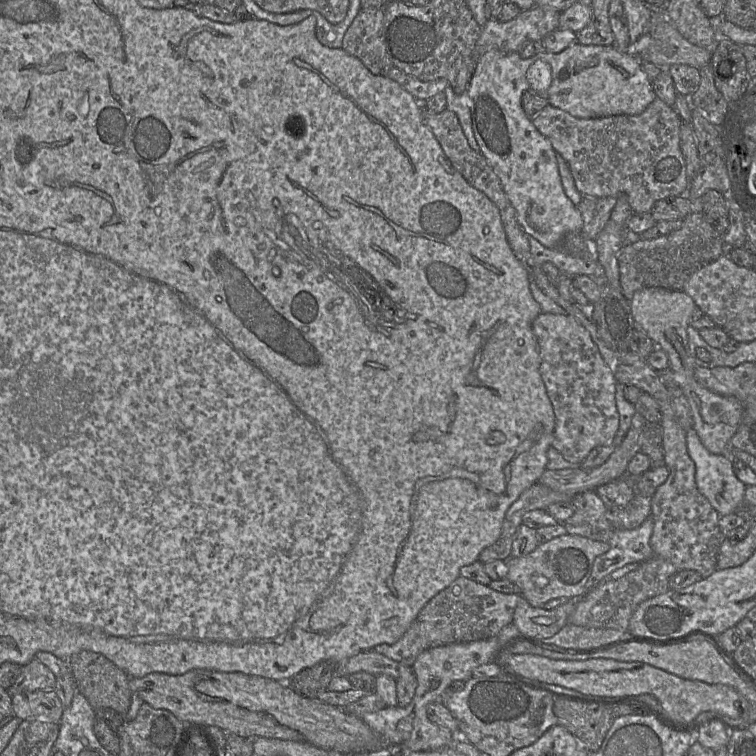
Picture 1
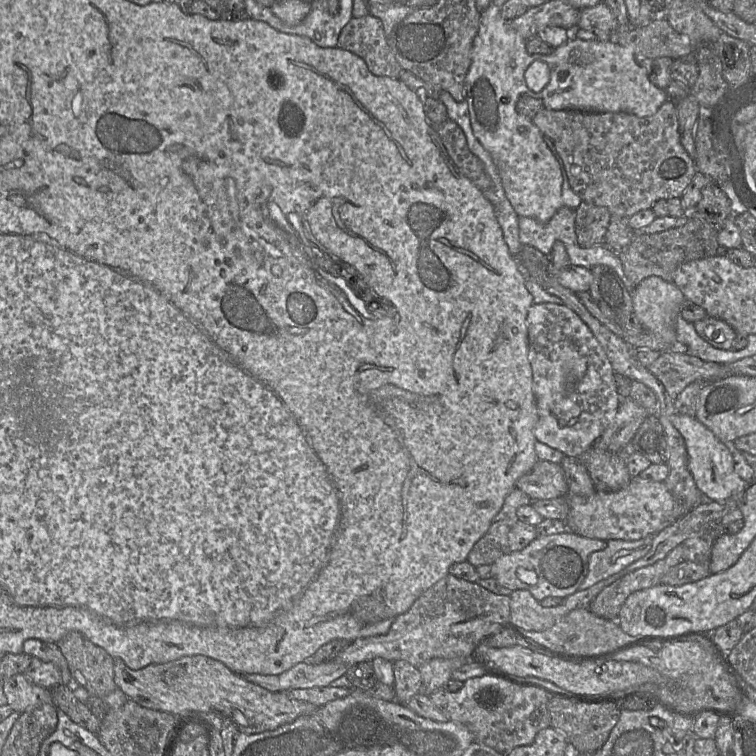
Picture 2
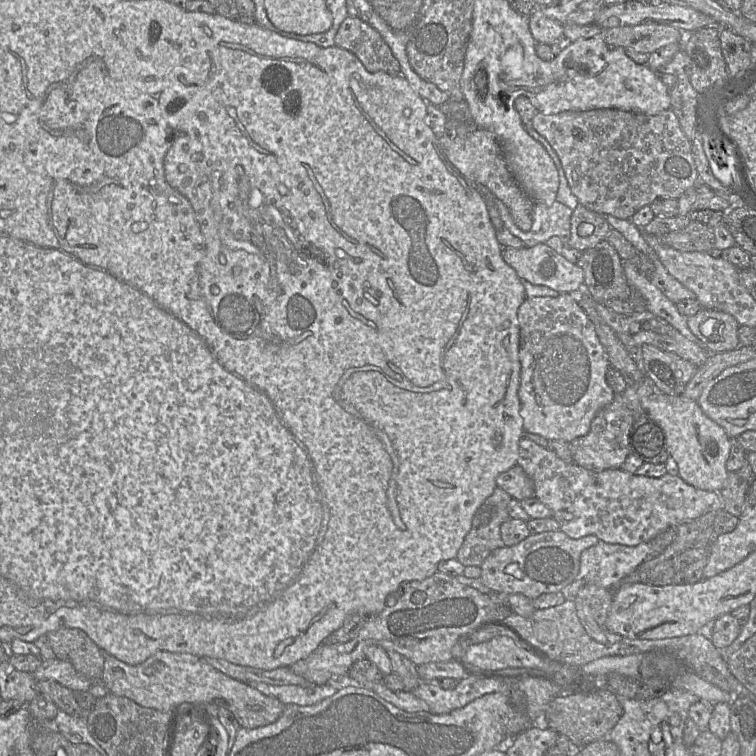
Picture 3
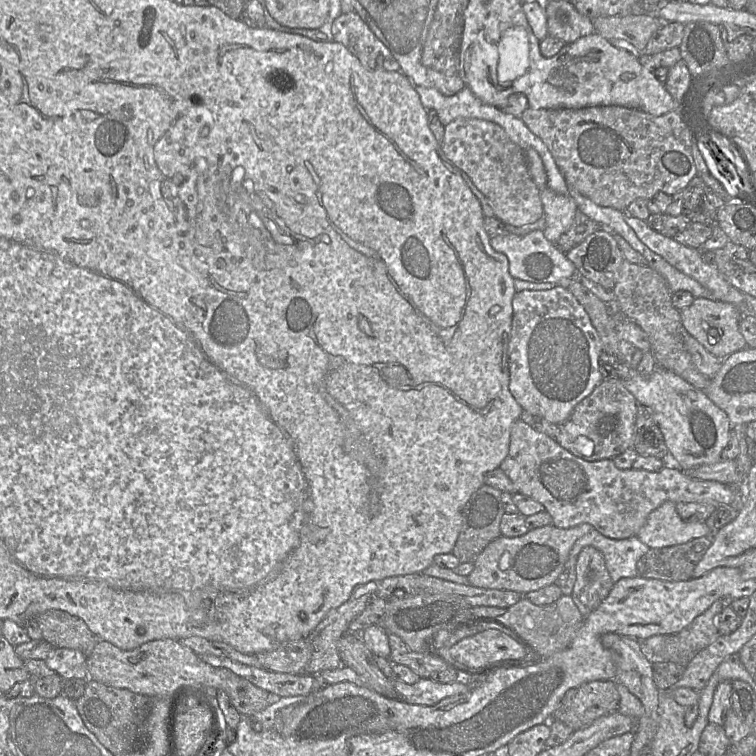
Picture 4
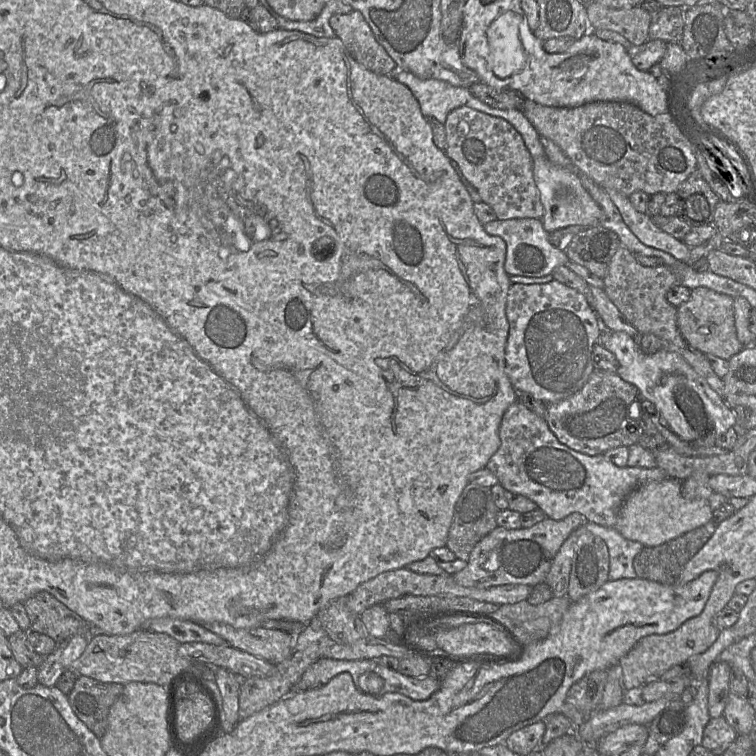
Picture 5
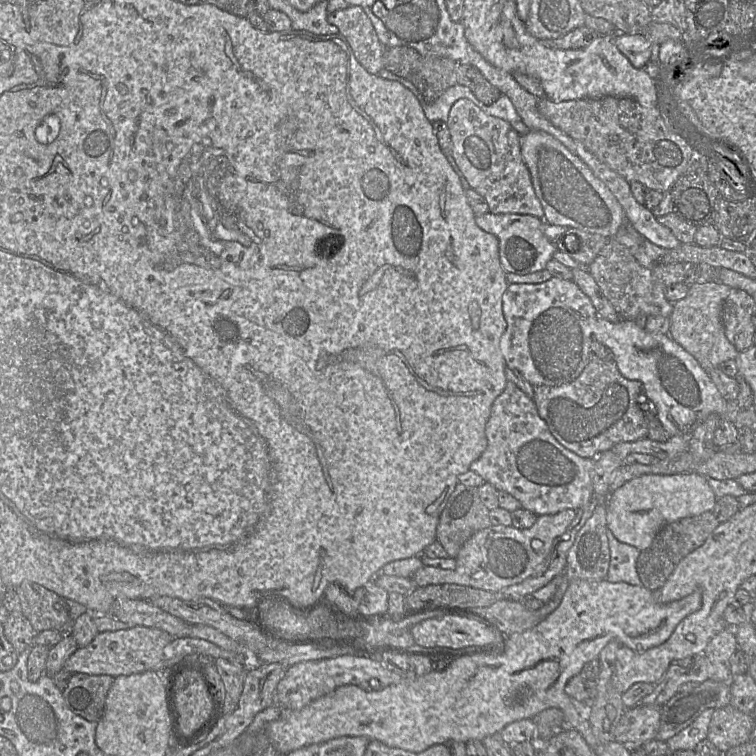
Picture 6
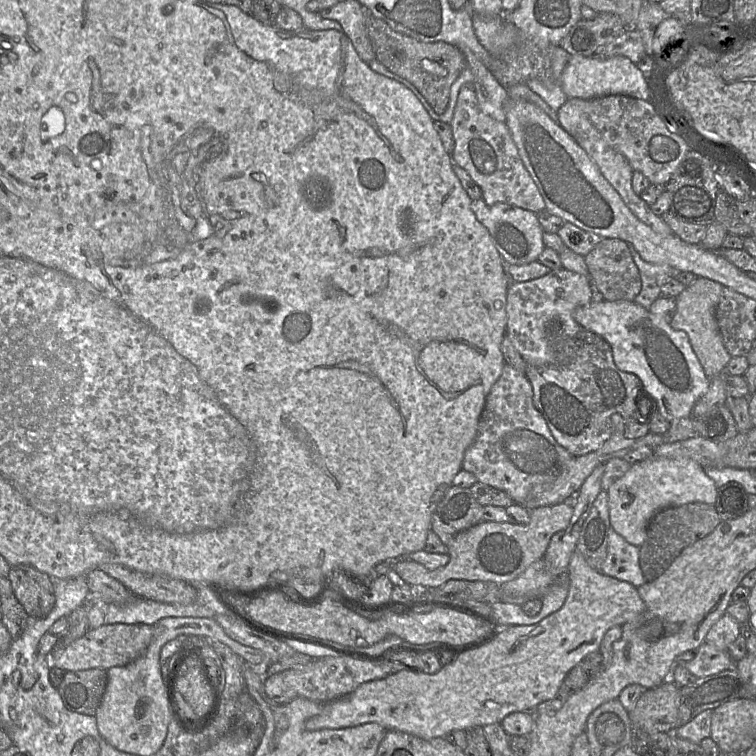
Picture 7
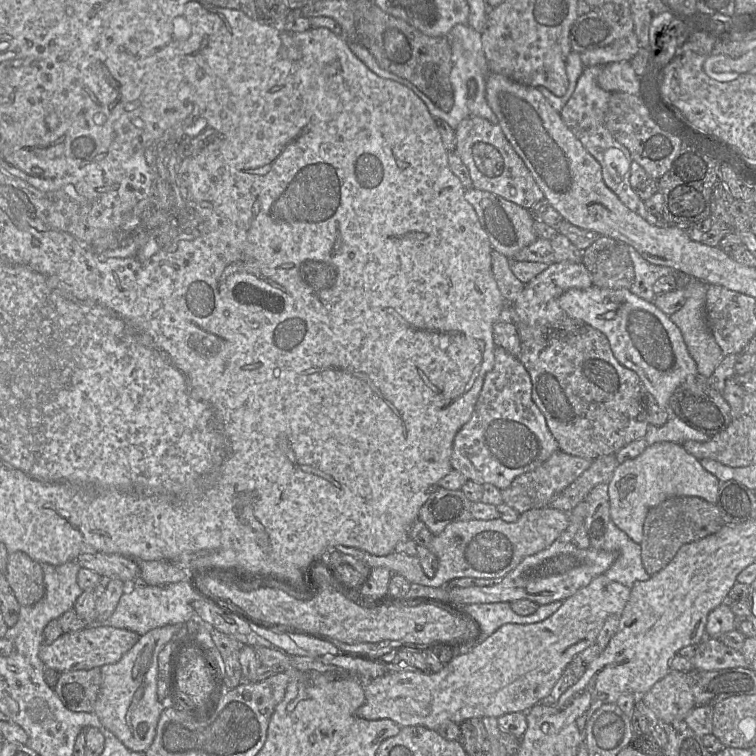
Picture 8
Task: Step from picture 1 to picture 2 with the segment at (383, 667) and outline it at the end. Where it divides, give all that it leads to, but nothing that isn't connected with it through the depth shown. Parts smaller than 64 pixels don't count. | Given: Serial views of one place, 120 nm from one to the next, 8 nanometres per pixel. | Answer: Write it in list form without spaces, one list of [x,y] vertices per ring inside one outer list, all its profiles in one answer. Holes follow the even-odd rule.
[[[335,660],[317,665],[301,662],[279,675],[246,674],[241,676],[270,692],[281,692],[330,686],[334,680],[345,675],[349,667],[351,666]]]

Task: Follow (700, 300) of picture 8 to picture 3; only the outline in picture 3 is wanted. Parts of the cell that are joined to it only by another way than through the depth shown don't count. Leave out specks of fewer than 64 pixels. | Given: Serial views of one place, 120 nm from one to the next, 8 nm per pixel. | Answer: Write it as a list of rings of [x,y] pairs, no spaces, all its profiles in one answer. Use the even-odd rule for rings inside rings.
[[[701,308],[695,315],[687,317],[687,324],[711,353],[730,351],[739,346],[739,324],[730,314]]]

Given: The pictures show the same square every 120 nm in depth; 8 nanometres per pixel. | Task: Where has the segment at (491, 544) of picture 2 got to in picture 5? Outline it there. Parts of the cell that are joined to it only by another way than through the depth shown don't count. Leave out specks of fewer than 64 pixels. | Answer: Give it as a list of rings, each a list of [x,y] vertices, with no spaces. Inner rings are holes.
[[[468,483],[455,504],[446,547],[467,562],[475,545],[498,527],[498,511],[489,487]]]

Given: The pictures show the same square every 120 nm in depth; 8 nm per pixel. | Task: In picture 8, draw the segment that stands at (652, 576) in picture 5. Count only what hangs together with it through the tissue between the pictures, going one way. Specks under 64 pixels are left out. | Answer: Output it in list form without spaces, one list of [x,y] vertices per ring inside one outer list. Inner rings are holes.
[[[678,496],[664,500],[651,508],[644,522],[641,558],[650,576],[658,573],[673,559],[685,544],[716,533],[724,526],[721,512],[715,503],[696,496]]]

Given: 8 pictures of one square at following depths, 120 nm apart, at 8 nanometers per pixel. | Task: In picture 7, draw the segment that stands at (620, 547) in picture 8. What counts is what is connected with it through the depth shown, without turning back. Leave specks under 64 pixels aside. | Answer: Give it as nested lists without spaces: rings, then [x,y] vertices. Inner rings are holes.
[[[612,527],[608,533],[607,556],[600,571],[637,588],[647,583],[639,565],[639,547],[628,543]]]

